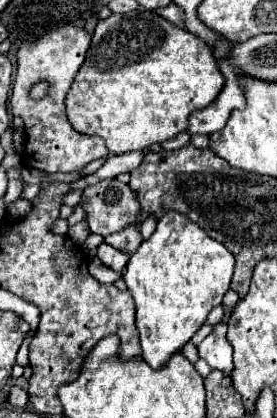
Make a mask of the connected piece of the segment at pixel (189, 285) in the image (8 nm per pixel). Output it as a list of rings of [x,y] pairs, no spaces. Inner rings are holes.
[[[168,211],[158,219],[156,231],[142,241],[124,273],[124,283],[136,301],[142,357],[150,367],[162,367],[204,325],[208,313],[222,303],[224,293],[230,289],[234,265],[234,255],[186,215]]]

